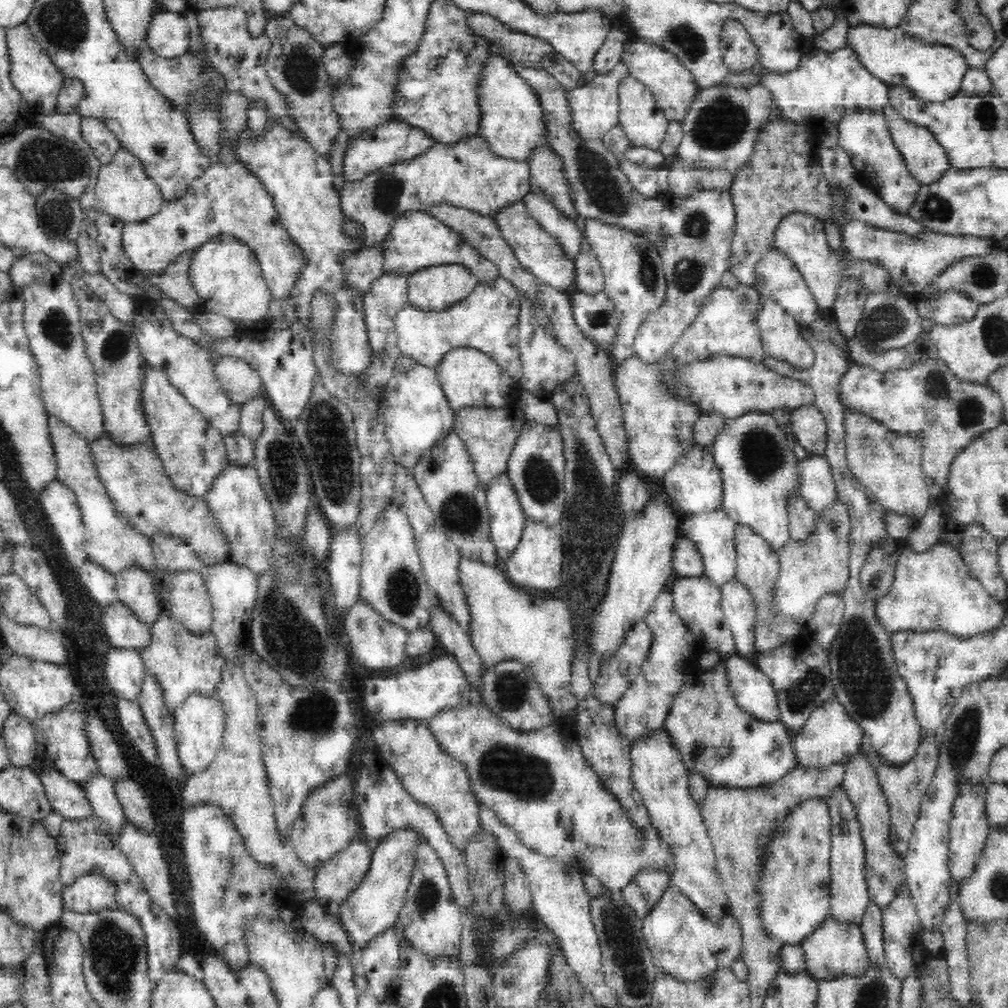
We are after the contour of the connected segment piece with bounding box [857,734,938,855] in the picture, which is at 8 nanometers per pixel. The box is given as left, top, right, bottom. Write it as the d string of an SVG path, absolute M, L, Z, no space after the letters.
M864 734L858 746L857 754L866 761L866 764L876 774L878 785L882 793L884 793L889 806L890 836L892 843L904 855L909 852L910 838L914 836L914 826L916 826L916 820L920 816L922 795L926 793L935 772L938 747L921 742L912 758L903 763L896 763L889 761L882 754L879 754Z

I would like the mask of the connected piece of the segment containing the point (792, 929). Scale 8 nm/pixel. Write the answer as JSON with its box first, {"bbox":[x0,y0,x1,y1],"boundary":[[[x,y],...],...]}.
{"bbox":[762,800,831,943],"boundary":[[[810,800],[794,808],[784,820],[782,829],[773,837],[762,886],[762,917],[766,929],[785,943],[802,943],[830,917],[830,827],[831,818],[826,803]]]}

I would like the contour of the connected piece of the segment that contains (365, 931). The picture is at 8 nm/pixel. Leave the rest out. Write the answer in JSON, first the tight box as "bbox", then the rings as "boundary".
{"bbox":[336,826,416,952],"boundary":[[[360,826],[356,838],[366,843],[371,851],[370,862],[360,880],[346,893],[336,913],[338,928],[346,938],[346,948],[350,952],[364,950],[369,942],[380,936],[387,928],[393,927],[399,919],[399,912],[404,902],[404,895],[409,883],[409,872],[412,867],[412,846],[416,832],[414,830],[398,830],[379,841],[370,840]]]}

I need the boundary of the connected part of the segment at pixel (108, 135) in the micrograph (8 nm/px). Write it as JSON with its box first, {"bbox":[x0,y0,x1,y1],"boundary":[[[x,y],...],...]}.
{"bbox":[79,118,123,163],"boundary":[[[81,118],[79,125],[82,129],[84,139],[93,148],[94,156],[101,163],[107,163],[112,160],[114,154],[123,148],[118,137],[106,128],[106,125],[100,119]]]}

